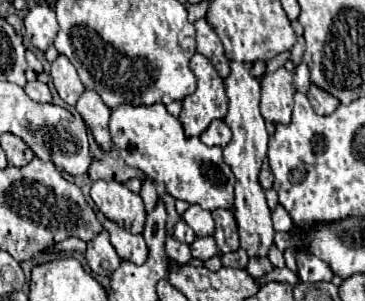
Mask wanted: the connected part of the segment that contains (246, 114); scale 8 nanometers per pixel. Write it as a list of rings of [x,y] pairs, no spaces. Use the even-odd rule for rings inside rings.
[[[229,60],[229,66],[231,66],[231,72],[225,78],[225,92],[229,98],[229,110],[225,116],[225,124],[231,128],[233,138],[223,148],[223,154],[225,154],[225,162],[231,166],[235,174],[235,218],[239,226],[241,248],[245,248],[249,256],[267,256],[269,246],[273,244],[275,230],[271,226],[271,212],[265,202],[263,188],[257,182],[261,162],[267,156],[267,138],[269,138],[265,130],[265,120],[259,114],[261,84],[259,84],[259,78],[251,74],[251,68],[253,68],[251,62]]]

